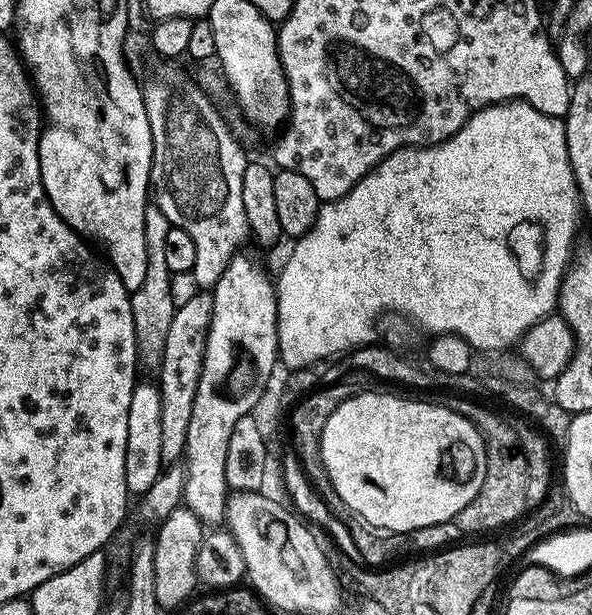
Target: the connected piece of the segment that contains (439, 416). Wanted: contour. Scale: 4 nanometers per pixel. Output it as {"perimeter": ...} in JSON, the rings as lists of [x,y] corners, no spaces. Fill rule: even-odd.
{"perimeter":[[[354,393],[335,412],[331,412],[331,420],[327,420],[327,428],[323,428],[321,433],[321,459],[327,470],[329,484],[333,491],[343,500],[343,504],[348,510],[357,515],[362,523],[376,528],[381,532],[390,534],[410,534],[415,528],[427,528],[431,524],[440,522],[453,522],[471,500],[475,500],[475,492],[479,492],[479,487],[483,484],[483,476],[487,472],[487,456],[485,455],[485,441],[480,432],[459,412],[455,412],[448,404],[441,406],[437,402],[416,402],[413,398],[400,398],[397,394],[361,394]]]}

